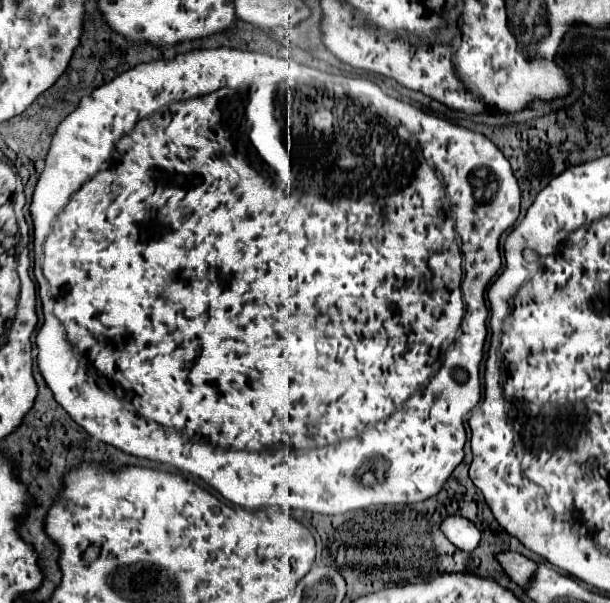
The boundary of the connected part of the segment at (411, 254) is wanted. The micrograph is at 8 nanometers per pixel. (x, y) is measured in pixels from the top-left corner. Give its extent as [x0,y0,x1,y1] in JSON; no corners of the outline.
[30,47,520,515]

